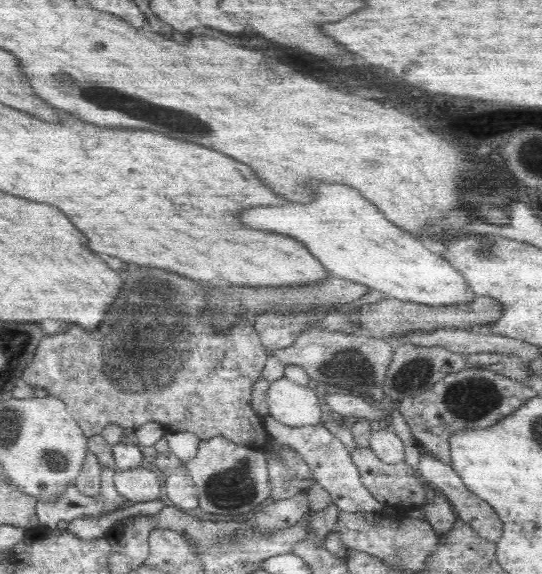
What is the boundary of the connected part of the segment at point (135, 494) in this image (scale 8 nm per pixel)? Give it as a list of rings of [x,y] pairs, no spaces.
[[[146,463],[133,469],[119,470],[114,475],[114,484],[121,496],[136,502],[159,499],[161,477],[146,467]]]

